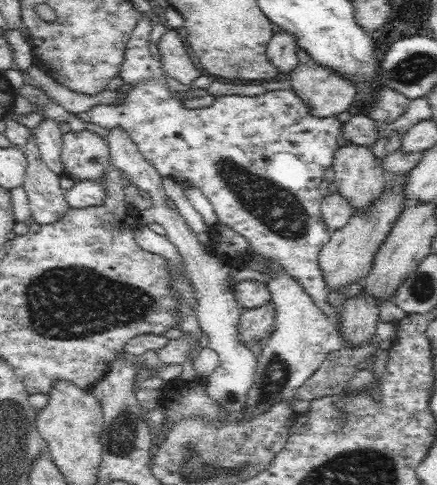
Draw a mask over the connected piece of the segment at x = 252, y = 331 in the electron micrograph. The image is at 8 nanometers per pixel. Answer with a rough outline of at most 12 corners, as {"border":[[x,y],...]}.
{"border":[[274,302],[244,309],[238,338],[259,341],[274,324]]}

